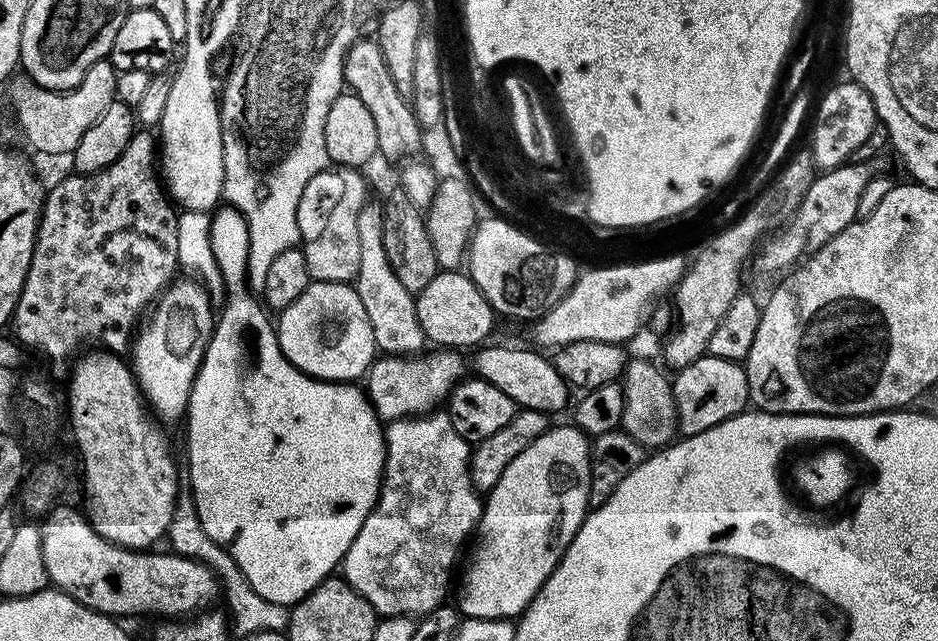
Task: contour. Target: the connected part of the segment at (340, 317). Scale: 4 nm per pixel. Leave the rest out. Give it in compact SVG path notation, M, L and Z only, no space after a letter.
M312 282L301 296L289 308L279 313L280 324L275 325L276 337L284 357L298 370L316 380L333 382L356 382L367 373L373 360L377 359L378 349L374 342L374 330L370 330L370 318L366 318L366 306L358 298L351 283Z

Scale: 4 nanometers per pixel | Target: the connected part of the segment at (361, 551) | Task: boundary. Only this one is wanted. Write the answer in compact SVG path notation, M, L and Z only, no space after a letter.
M436 411L394 420L385 427L384 479L380 482L380 496L342 561L343 579L355 592L362 594L381 617L423 618L447 601L444 599L452 584L456 559L464 543L466 548L475 533L484 509L481 493L472 484L470 445L454 430L447 411Z

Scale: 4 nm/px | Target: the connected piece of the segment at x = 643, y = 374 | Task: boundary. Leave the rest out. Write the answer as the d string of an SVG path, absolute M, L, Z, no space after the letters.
M632 358L624 367L622 377L624 390L622 430L630 434L630 438L634 438L634 442L638 442L646 450L660 450L673 443L677 439L680 427L672 393L672 380L664 377L665 369L660 368L655 368L648 360Z

